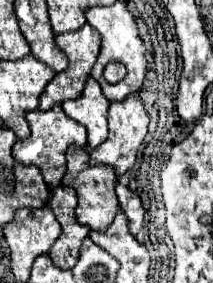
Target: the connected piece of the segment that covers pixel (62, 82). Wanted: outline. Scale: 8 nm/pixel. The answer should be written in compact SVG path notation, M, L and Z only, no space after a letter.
M86 23L84 27L80 27L76 31L68 31L68 33L56 35L56 45L66 53L68 67L64 71L56 73L54 79L46 85L46 89L44 89L42 97L40 97L40 109L42 111L48 111L48 109L52 109L54 105L58 105L62 101L76 99L82 93L84 83L86 83L86 79L90 75L90 69L96 63L96 57L98 57L98 51L100 51L100 35L96 33L96 29L92 29L92 25Z

